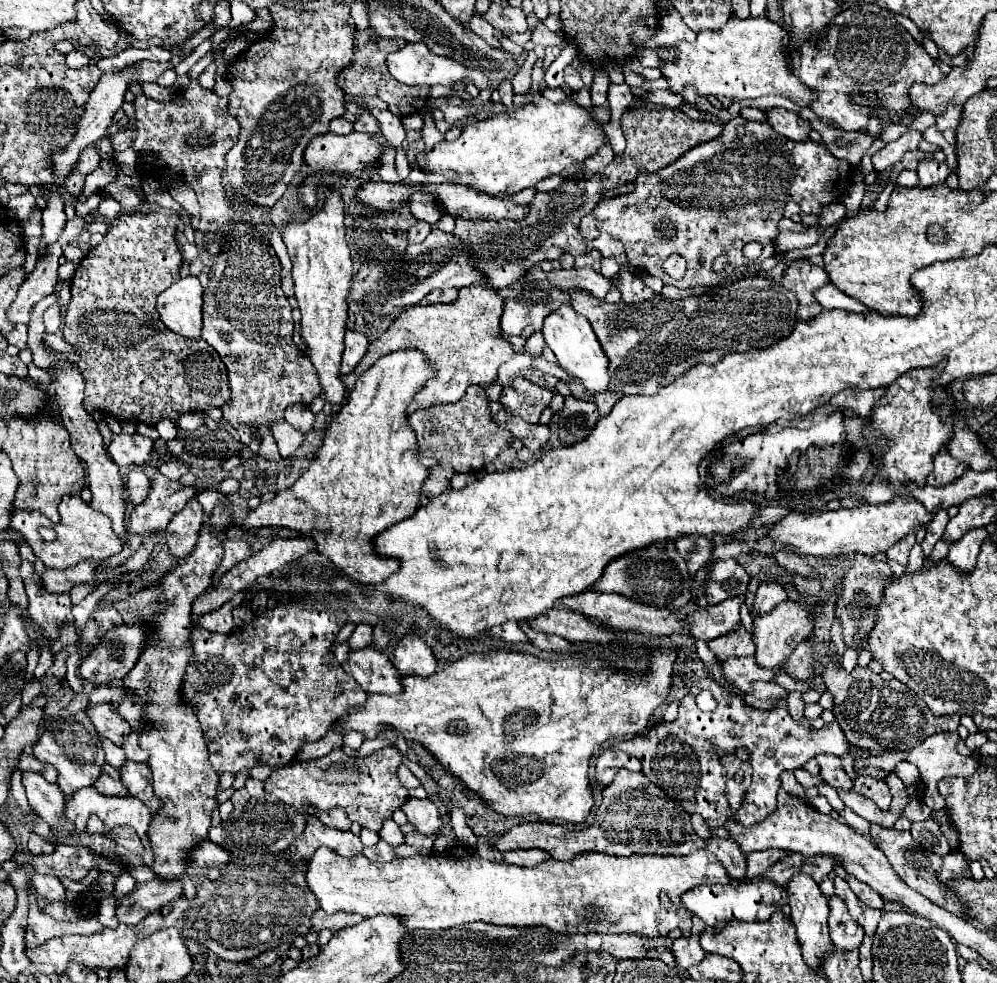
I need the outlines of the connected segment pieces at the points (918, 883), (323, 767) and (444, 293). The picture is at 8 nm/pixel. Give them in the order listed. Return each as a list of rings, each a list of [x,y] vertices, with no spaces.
[[[871,824],[869,828],[869,836],[873,838],[873,842],[877,844],[877,848],[887,856],[889,864],[893,866],[893,870],[899,874],[899,878],[911,886],[915,892],[923,894],[925,898],[929,898],[931,902],[935,902],[937,906],[943,906],[945,910],[951,910],[955,916],[963,916],[965,912],[965,906],[963,902],[959,902],[959,898],[955,898],[955,894],[951,892],[945,892],[943,894],[943,884],[939,884],[939,880],[935,878],[935,868],[941,866],[941,856],[933,854],[931,850],[923,850],[917,846],[917,842],[911,838],[909,832],[897,832],[897,830],[887,830],[887,828],[881,828],[877,824]]]
[[[383,748],[373,752],[365,760],[357,760],[353,756],[347,756],[343,750],[333,750],[331,754],[307,762],[293,762],[291,766],[285,766],[283,770],[275,770],[269,774],[269,778],[263,782],[265,792],[277,796],[283,804],[289,804],[295,808],[295,812],[307,814],[307,808],[315,808],[317,812],[325,812],[331,808],[343,808],[351,822],[357,822],[361,828],[369,828],[379,832],[383,822],[391,818],[393,810],[403,806],[409,792],[397,778],[397,768],[401,766],[401,754],[397,748]]]
[[[455,288],[441,290],[441,292],[431,292],[431,294],[423,300],[423,304],[451,304],[451,302],[457,300],[457,296],[459,296],[459,290],[455,290]]]

